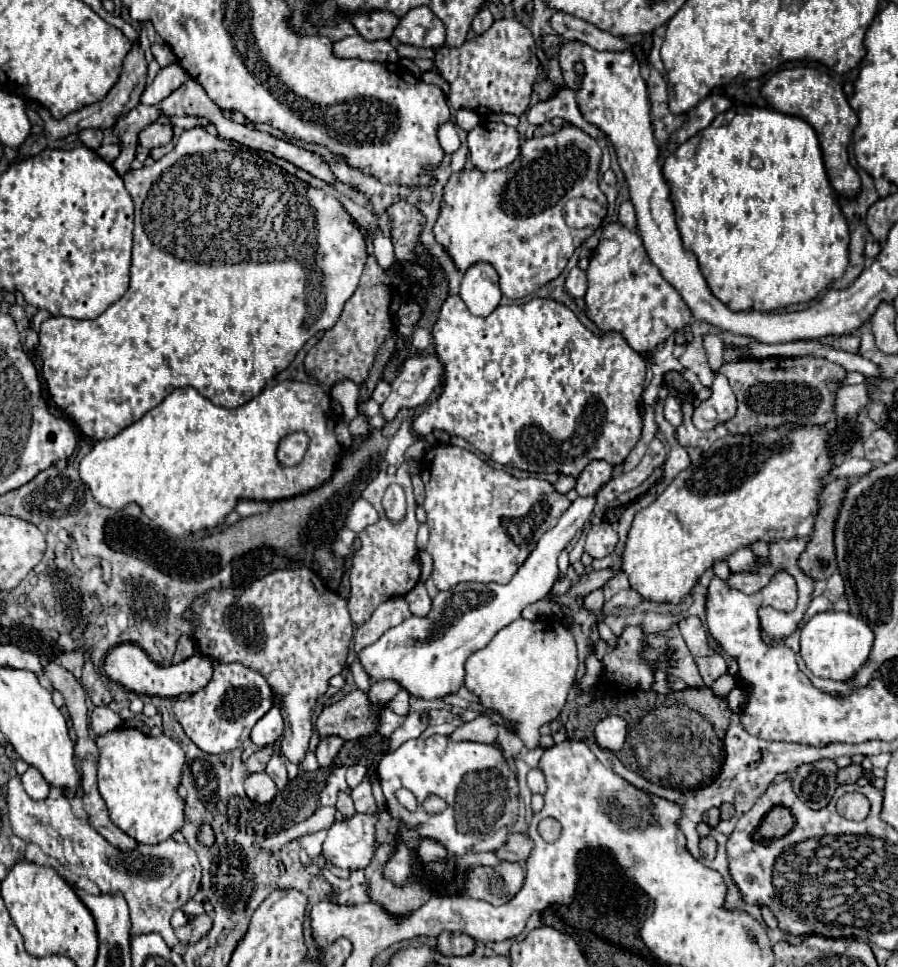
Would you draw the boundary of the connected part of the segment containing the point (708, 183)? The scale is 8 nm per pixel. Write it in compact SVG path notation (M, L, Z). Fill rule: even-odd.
M744 105L744 107L730 109L726 113L720 113L706 129L698 131L694 137L690 137L682 145L678 145L678 149L666 157L666 163L662 167L662 175L664 175L664 179L670 187L670 201L674 205L676 227L680 231L682 245L684 245L686 251L692 251L696 255L700 271L702 271L710 291L728 309L732 309L732 311L754 309L754 311L766 311L768 313L768 311L782 309L782 307L788 307L788 305L808 303L820 291L824 291L832 281L836 281L844 275L846 265L848 265L848 241L850 241L850 235L848 235L848 229L846 229L846 219L842 217L842 211L840 211L840 207L836 203L836 197L834 197L834 189L828 181L818 137L814 133L814 129L806 121L802 121L800 117L790 117L790 115L778 113L774 109L752 107L752 105ZM752 155L758 155L762 159L762 163L764 163L762 169L752 169L750 167L748 161L750 161Z

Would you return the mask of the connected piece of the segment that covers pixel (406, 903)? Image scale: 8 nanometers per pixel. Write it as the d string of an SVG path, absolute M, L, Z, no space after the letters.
M380 845L364 873L368 879L370 899L384 905L394 915L406 915L430 899L430 889L428 883L420 881L420 877L414 877L414 881L406 885L394 885L384 877L384 867L394 855L394 849L394 845Z

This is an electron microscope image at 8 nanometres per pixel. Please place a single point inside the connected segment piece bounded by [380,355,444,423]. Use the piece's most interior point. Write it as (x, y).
(420, 375)

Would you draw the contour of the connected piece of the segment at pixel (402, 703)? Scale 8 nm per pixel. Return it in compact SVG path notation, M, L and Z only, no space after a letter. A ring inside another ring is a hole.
M400 689L398 695L388 703L388 707L398 715L408 715L408 699L410 699L410 695L404 689Z

